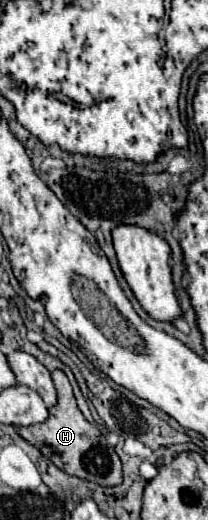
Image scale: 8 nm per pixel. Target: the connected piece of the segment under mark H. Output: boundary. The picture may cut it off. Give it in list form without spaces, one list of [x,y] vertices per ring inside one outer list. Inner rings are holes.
[[[59,369],[51,373],[53,383],[57,387],[57,405],[49,409],[49,419],[39,423],[39,425],[29,425],[29,427],[19,427],[19,435],[27,439],[31,445],[35,445],[43,455],[61,471],[73,477],[81,477],[93,483],[99,483],[101,487],[113,487],[123,481],[123,471],[121,471],[121,461],[115,455],[115,451],[107,445],[107,439],[103,437],[101,429],[89,423],[83,413],[77,407],[71,383],[67,375]]]

